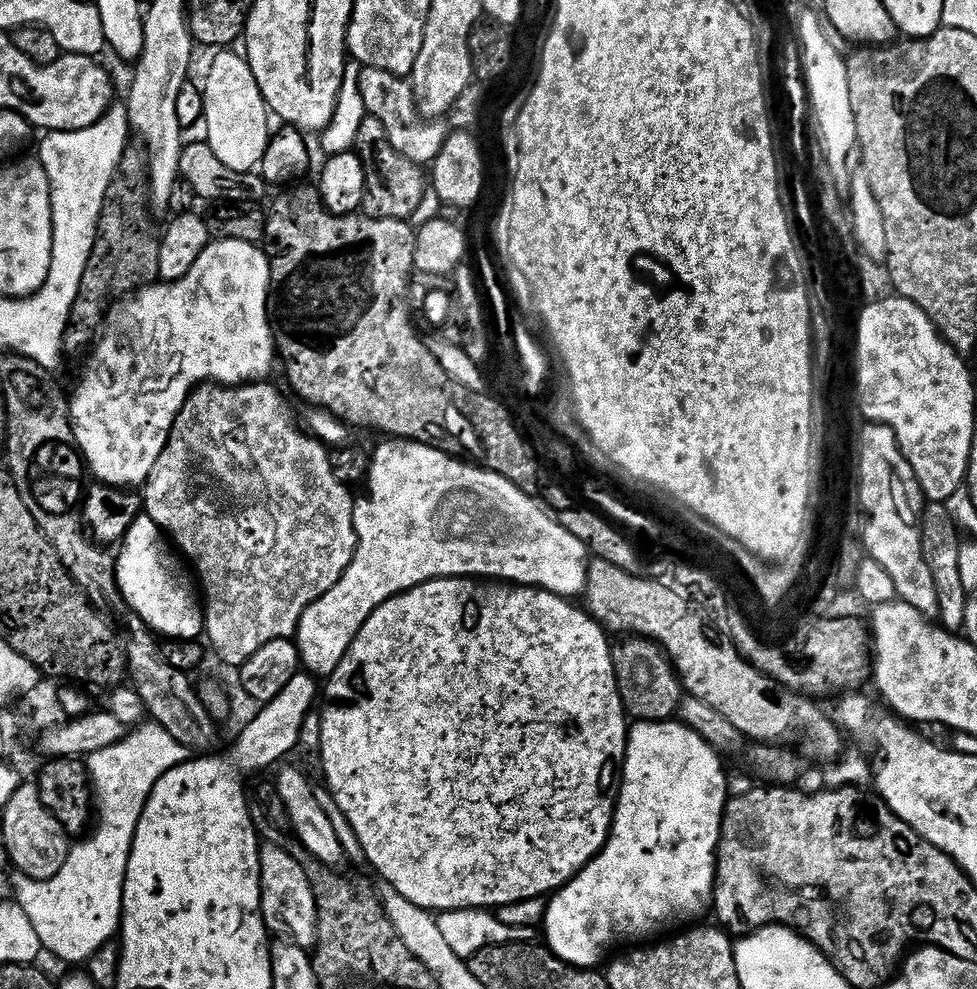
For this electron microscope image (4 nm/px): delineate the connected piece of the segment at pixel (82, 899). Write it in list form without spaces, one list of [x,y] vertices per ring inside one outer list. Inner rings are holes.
[[[141,722],[131,730],[125,731],[124,737],[118,742],[114,742],[110,746],[102,746],[102,750],[94,750],[86,758],[86,767],[88,769],[88,778],[90,787],[94,797],[94,828],[96,824],[96,832],[89,831],[83,838],[71,845],[66,854],[66,862],[62,862],[62,866],[58,870],[58,874],[54,874],[48,880],[43,881],[39,885],[41,896],[40,905],[35,909],[31,909],[32,925],[34,930],[40,934],[40,943],[45,949],[48,948],[60,960],[84,960],[91,952],[96,952],[108,939],[113,939],[114,933],[120,927],[120,903],[122,902],[122,886],[124,885],[124,875],[126,874],[126,862],[130,854],[130,846],[132,845],[132,835],[136,829],[138,818],[142,814],[142,806],[146,802],[146,798],[150,794],[150,790],[154,786],[154,782],[158,782],[158,778],[162,778],[162,774],[166,774],[166,770],[170,770],[176,764],[181,764],[184,760],[189,759],[190,749],[178,743],[174,737],[165,730],[162,725],[155,722]]]

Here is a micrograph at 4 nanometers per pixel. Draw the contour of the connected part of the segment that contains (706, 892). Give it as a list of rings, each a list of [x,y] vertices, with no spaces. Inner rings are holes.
[[[669,718],[667,720],[641,720],[639,722],[633,723],[631,727],[629,727],[628,741],[626,741],[624,744],[624,763],[622,765],[622,771],[619,773],[618,776],[618,791],[616,793],[616,802],[614,805],[614,811],[612,813],[612,829],[609,830],[606,842],[600,847],[600,851],[596,853],[596,857],[592,860],[587,860],[587,862],[585,862],[582,866],[582,870],[576,873],[574,877],[575,883],[580,883],[580,885],[578,885],[576,888],[576,892],[578,895],[580,895],[581,906],[584,907],[584,928],[555,928],[556,919],[558,919],[560,916],[560,912],[556,908],[562,907],[564,904],[564,899],[566,899],[567,896],[571,894],[573,887],[571,883],[566,883],[562,887],[557,888],[555,892],[551,893],[551,895],[547,897],[547,904],[545,906],[542,921],[543,928],[545,927],[544,937],[542,937],[542,940],[543,943],[546,945],[548,951],[555,954],[558,958],[562,958],[563,960],[565,960],[565,962],[567,962],[568,964],[572,964],[576,968],[592,968],[593,966],[599,965],[596,963],[598,963],[599,960],[607,954],[608,947],[610,947],[611,944],[618,943],[619,940],[632,940],[635,938],[635,936],[652,936],[655,934],[656,931],[659,930],[660,927],[672,928],[675,926],[675,924],[684,924],[680,926],[688,926],[691,925],[693,922],[699,921],[696,919],[698,919],[704,911],[706,913],[709,911],[710,901],[712,899],[712,890],[714,887],[714,881],[716,879],[716,849],[720,843],[720,829],[722,827],[722,821],[724,818],[724,806],[726,803],[726,791],[724,792],[724,780],[726,780],[726,773],[720,765],[720,757],[717,750],[709,745],[707,741],[702,744],[700,744],[700,742],[700,740],[697,740],[697,732],[694,731],[694,729],[690,729],[686,725],[681,724],[680,721],[678,721],[676,718]]]

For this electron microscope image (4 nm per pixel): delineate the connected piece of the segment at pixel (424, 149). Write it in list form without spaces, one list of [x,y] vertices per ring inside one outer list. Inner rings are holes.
[[[361,67],[358,90],[362,90],[365,113],[382,122],[386,138],[390,138],[390,146],[394,146],[402,158],[410,158],[410,162],[421,166],[431,165],[438,150],[442,150],[442,142],[450,128],[443,124],[443,119],[425,118],[422,115],[412,93],[411,83],[405,77],[390,74],[390,70]]]

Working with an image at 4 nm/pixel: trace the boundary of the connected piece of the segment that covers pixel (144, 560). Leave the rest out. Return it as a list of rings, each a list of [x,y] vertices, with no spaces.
[[[143,514],[136,516],[134,518],[134,522],[130,522],[130,526],[126,531],[124,531],[124,538],[123,540],[119,541],[118,549],[120,548],[120,552],[117,551],[115,553],[116,557],[116,581],[118,582],[118,586],[120,587],[120,592],[124,596],[124,602],[128,605],[129,609],[133,613],[137,612],[138,615],[141,616],[142,619],[145,620],[146,623],[149,624],[147,627],[151,629],[153,633],[159,634],[161,632],[161,637],[164,638],[171,638],[174,640],[196,640],[201,633],[204,632],[204,608],[202,607],[202,600],[201,597],[198,595],[196,597],[196,592],[192,589],[192,584],[188,581],[188,576],[186,573],[180,569],[180,564],[178,561],[175,560],[174,557],[171,556],[170,553],[167,552],[166,549],[163,548],[165,537],[162,535],[159,526],[149,517]]]

